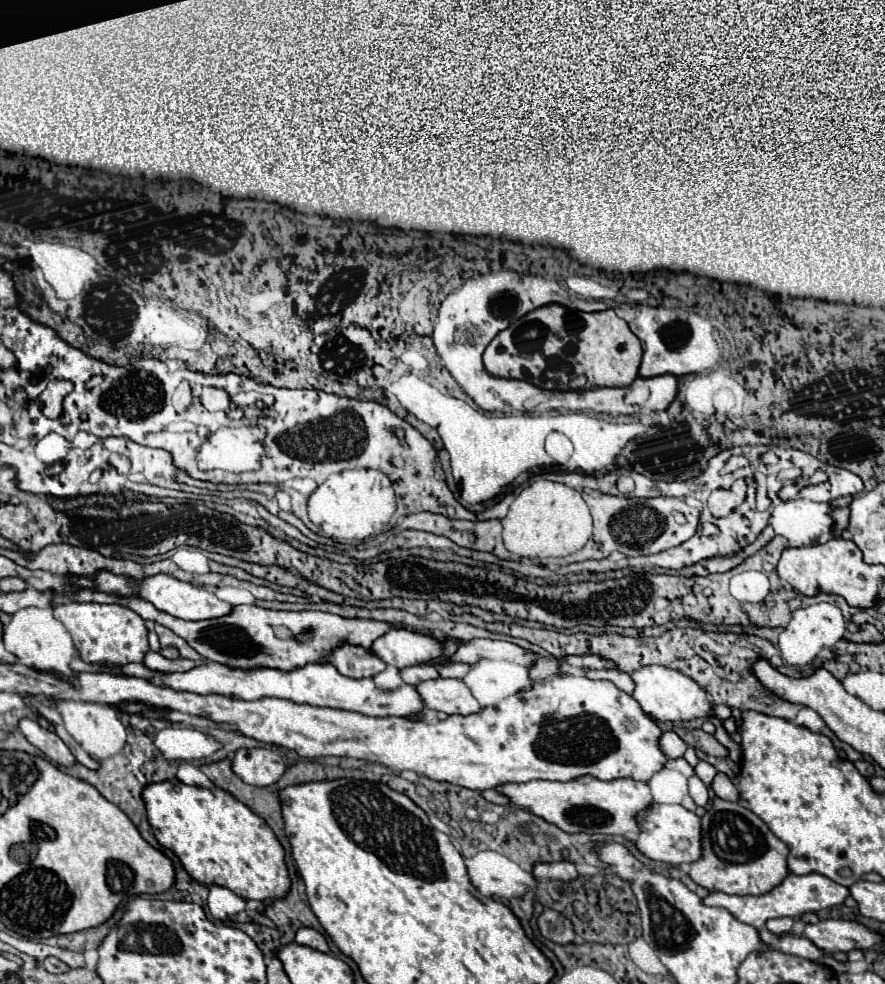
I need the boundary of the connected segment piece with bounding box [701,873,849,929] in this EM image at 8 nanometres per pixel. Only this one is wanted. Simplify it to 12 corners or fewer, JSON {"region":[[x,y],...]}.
{"region":[[787,875],[765,895],[709,893],[755,929],[841,905],[849,889],[823,875]]}

